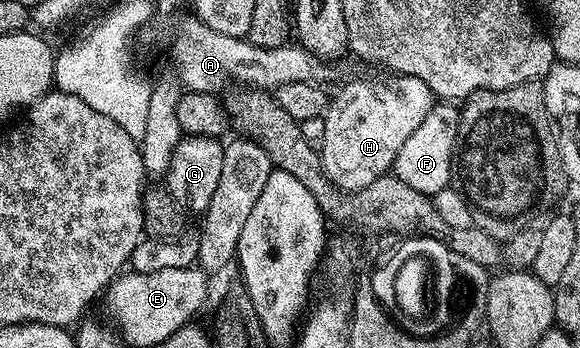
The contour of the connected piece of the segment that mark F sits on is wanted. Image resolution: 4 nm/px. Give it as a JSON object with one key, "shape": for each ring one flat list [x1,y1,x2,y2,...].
{"shape":[[437,101,422,124,407,137,402,148,398,148,394,177,429,196,442,192,454,178,456,141,460,137,460,110,452,106,455,105,451,101]]}

